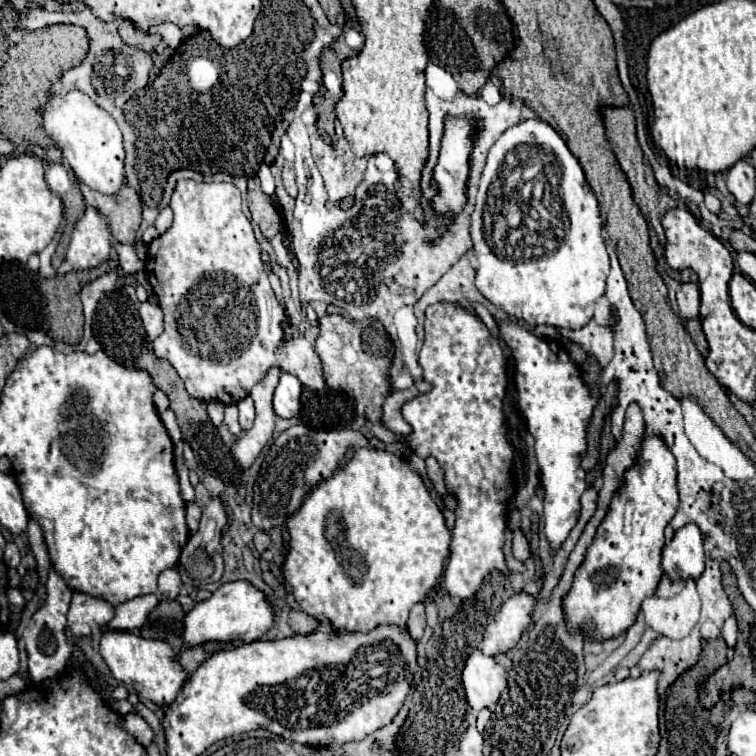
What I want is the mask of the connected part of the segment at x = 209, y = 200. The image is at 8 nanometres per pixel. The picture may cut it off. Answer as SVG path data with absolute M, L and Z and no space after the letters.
M180 181L176 185L176 191L172 195L172 203L170 203L172 211L174 211L174 223L172 227L160 235L158 239L154 239L148 247L148 257L146 257L146 275L148 275L148 281L158 297L158 303L164 311L164 333L160 337L154 339L154 353L156 357L160 359L166 359L174 369L176 373L182 377L184 385L186 385L186 391L200 399L200 401L220 401L220 403L238 403L244 395L248 395L252 391L252 387L256 383L260 383L266 373L272 369L272 367L278 367L282 369L284 373L290 373L294 377L300 379L300 383L312 391L318 391L318 393L324 393L326 389L326 375L324 375L324 365L322 365L322 359L314 347L314 341L310 341L306 335L300 335L300 333L292 333L290 339L284 339L284 329L286 329L286 323L290 321L286 309L282 307L282 303L278 301L278 297L274 295L272 287L270 287L270 281L266 279L266 273L264 273L264 267L262 267L262 261L260 261L260 245L254 237L254 231L252 231L252 225L250 221L246 219L246 215L242 213L242 199L240 199L240 191L232 185L232 183L194 183L194 181Z

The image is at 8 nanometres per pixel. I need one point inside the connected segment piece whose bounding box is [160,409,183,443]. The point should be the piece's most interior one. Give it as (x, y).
(168, 417)

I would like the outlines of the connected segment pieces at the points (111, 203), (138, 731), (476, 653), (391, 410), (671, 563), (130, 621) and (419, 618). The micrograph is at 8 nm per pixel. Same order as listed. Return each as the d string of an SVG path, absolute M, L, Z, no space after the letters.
M80 183L82 195L86 199L86 205L102 209L102 215L106 217L112 237L118 243L128 243L136 247L138 255L146 257L146 245L136 241L136 231L142 221L142 199L130 183L124 183L116 195L92 195L92 189Z
M124 715L124 717L122 717L122 729L124 729L128 735L132 735L142 747L148 747L148 745L152 743L154 733L152 733L152 729L148 727L148 723L146 723L142 717L138 717L138 715Z
M474 649L464 663L462 685L468 705L474 711L480 711L484 707L494 709L502 687L506 685L506 679L494 657L488 657L480 649Z
M416 381L410 389L404 389L404 391L392 391L390 397L386 397L386 403L384 403L384 415L382 415L384 425L390 431L394 431L396 435L410 435L412 427L402 417L402 405L416 399L418 395L428 393L428 391L432 391L432 385L426 383L426 381Z
M684 525L674 533L670 545L662 553L662 569L672 581L696 581L704 573L702 533L696 525Z
M146 595L146 597L134 597L130 601L124 601L114 609L114 619L108 623L110 629L118 631L130 631L142 627L146 621L148 613L158 605L156 595Z
M416 603L412 607L410 613L410 621L408 621L408 633L414 639L414 643L418 643L424 635L424 627L426 627L426 611L424 611L424 603Z

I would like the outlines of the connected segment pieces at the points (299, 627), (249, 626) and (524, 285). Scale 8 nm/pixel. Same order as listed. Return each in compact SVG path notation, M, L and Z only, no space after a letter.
M290 609L290 613L288 613L288 625L298 635L310 635L310 633L314 633L318 629L320 623L314 617L310 617L308 613L302 613L298 609Z
M232 581L220 585L210 599L196 603L194 609L184 617L184 631L182 631L182 645L184 647L198 647L208 641L244 641L252 643L258 641L274 621L274 609L266 601L266 595L252 587L248 581Z
M522 121L492 145L478 185L470 237L478 259L476 287L492 305L528 325L580 329L592 319L594 305L604 295L604 283L610 271L598 201L576 157L544 121Z

